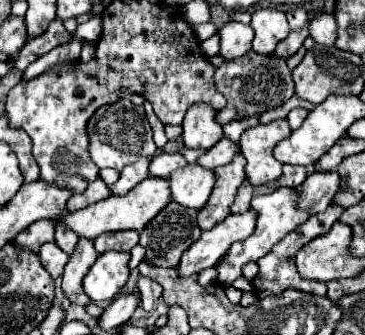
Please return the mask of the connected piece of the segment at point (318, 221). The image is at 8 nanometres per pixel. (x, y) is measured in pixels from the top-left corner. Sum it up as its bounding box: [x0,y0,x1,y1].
[253,205,345,299]

